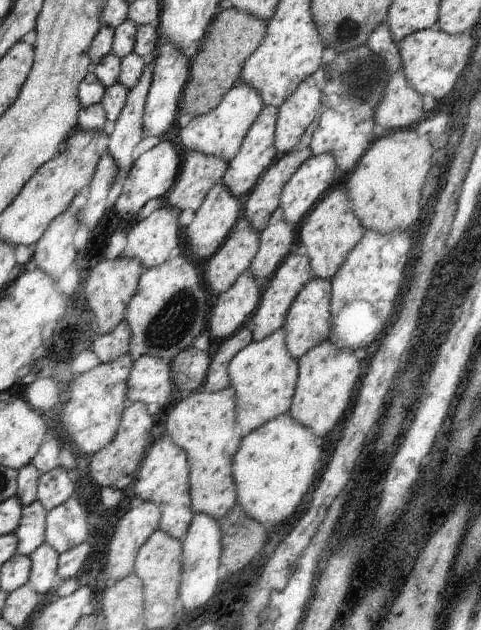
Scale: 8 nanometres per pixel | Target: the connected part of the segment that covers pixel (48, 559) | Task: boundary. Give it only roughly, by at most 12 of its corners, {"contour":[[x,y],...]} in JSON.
{"contour":[[49,543],[33,554],[29,584],[47,594],[60,581],[60,552]]}

